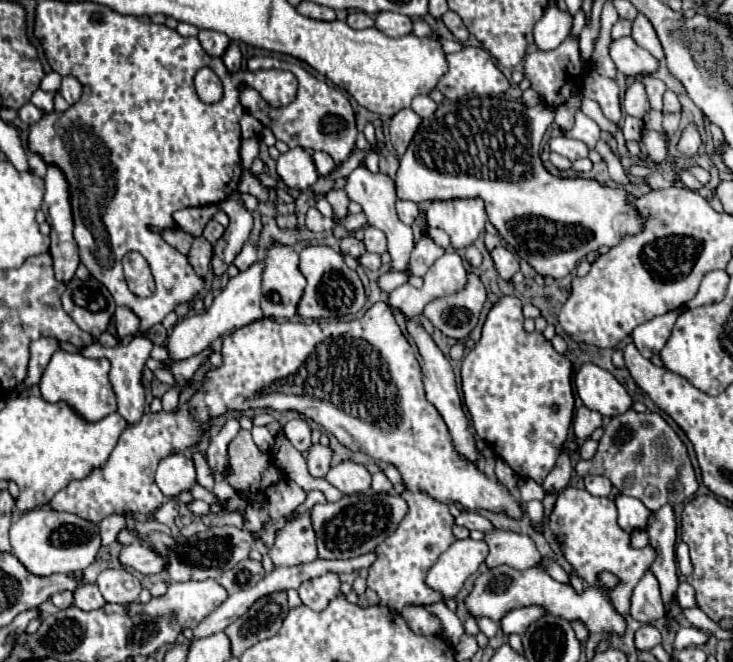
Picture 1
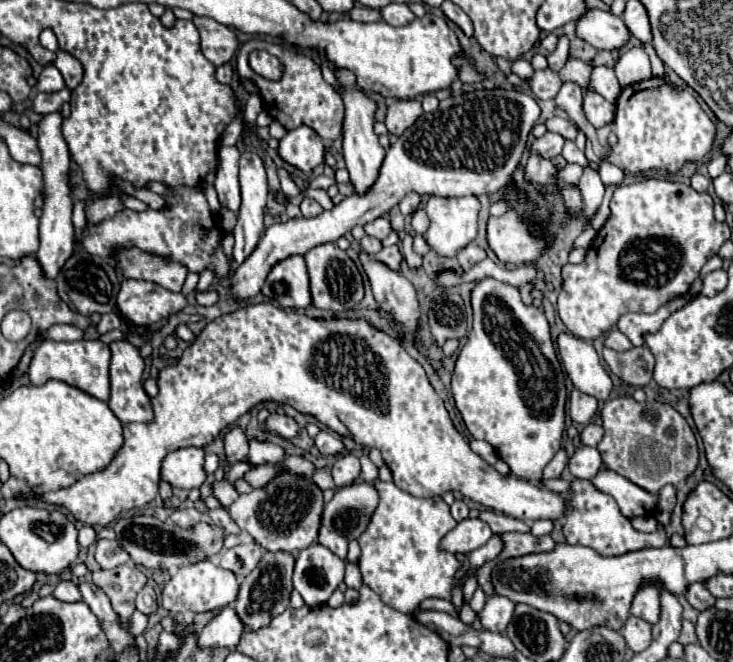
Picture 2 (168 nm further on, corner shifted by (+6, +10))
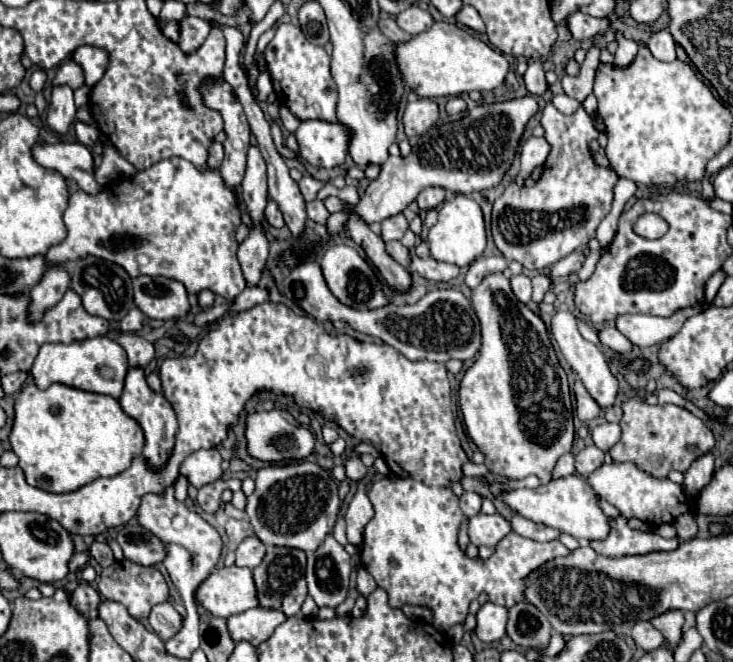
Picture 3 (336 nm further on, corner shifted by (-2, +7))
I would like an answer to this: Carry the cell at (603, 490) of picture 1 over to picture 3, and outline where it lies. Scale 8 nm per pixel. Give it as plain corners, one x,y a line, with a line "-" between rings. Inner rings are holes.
596,445
584,447
578,455
576,455
576,471
586,477
592,471
596,471
600,465
604,465
604,451
598,449

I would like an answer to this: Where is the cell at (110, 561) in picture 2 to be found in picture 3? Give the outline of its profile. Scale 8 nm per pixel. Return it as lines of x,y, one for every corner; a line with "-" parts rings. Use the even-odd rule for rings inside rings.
94,541
94,543
90,545
90,553
92,553
92,557
98,561
100,567
110,567
112,563
116,563
114,553
112,553
112,549
108,547
108,543

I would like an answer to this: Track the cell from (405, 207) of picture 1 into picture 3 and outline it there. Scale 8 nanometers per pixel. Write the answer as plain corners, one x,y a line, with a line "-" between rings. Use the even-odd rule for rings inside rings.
428,187
428,189
424,189
424,191
418,195
416,203
418,203
418,209
428,211
428,209
436,209
444,199
446,199
446,191
444,191
444,189

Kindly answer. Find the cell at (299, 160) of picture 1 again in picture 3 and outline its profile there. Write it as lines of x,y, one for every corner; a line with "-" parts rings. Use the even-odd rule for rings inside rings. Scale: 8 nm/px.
310,119
302,121
294,135
298,139
298,155
308,165
332,169
344,163
348,153
348,129
344,125

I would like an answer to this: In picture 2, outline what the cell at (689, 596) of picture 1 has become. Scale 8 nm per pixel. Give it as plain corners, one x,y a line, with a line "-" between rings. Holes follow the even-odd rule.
690,584
688,586
688,592
686,592
686,598
688,602
696,608
696,610
704,610
704,608
710,608
714,606
716,598
708,592
708,588
704,584

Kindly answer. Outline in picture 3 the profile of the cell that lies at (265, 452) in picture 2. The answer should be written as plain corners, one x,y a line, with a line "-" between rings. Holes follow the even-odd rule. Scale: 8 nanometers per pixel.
302,461
296,465
266,465
256,471
256,489
246,501
246,515
254,527
254,533
264,545
276,545
276,547
296,547
302,551
316,551
326,535
332,533
336,515
340,509
340,497
338,497
338,483
330,477
328,471
324,471
318,463

